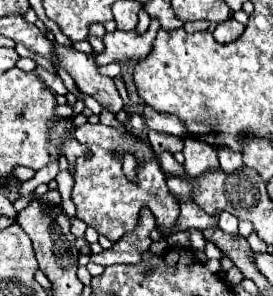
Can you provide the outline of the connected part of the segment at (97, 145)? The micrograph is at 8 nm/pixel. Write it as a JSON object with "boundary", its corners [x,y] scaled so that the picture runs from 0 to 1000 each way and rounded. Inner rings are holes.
{"boundary":[[[300,422],[271,443],[278,470],[315,490],[337,510],[337,530],[322,544],[278,544],[264,598],[271,598],[271,639],[264,639],[264,679],[278,693],[278,733],[308,747],[322,767],[344,767],[359,794],[381,794],[410,821],[425,821],[454,787],[476,787],[505,753],[505,720],[520,699],[549,699],[557,726],[571,733],[579,780],[623,774],[645,760],[659,726],[659,686],[623,659],[608,632],[608,591],[579,564],[579,544],[542,490],[484,463],[476,449],[440,449],[425,429],[388,422]],[[410,510],[432,510],[454,524],[476,510],[498,544],[527,544],[527,564],[505,564],[505,618],[476,618],[462,591],[447,584],[447,551],[418,530]]]}

